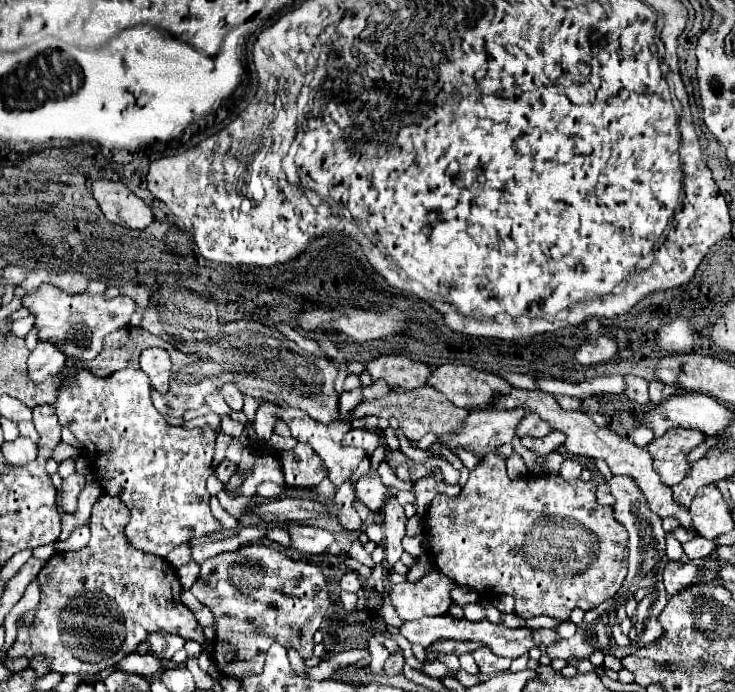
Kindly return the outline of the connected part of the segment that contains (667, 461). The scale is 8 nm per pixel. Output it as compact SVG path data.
M674 428L648 444L648 452L654 460L654 470L664 484L678 484L686 476L690 468L686 454L700 442L704 442L702 432L690 428Z

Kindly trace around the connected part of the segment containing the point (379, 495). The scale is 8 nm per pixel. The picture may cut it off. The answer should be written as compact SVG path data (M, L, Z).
M368 470L368 474L356 482L356 498L362 500L370 510L382 510L384 500L388 498L388 486L382 484L374 470Z

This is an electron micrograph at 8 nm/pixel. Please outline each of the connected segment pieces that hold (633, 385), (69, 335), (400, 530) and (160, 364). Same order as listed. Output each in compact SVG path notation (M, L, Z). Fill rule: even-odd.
M628 374L624 376L626 380L626 390L624 394L632 400L632 402L638 402L638 404L648 404L648 382L640 376L634 376L634 374Z
M42 284L34 294L22 296L22 306L30 310L30 314L36 318L36 332L40 342L50 342L66 358L74 360L92 360L100 354L102 342L106 334L116 332L124 326L128 326L130 316L136 310L136 302L130 296L118 296L118 298L106 298L104 294L66 294L64 290Z
M394 496L386 500L384 506L384 548L386 548L386 562L394 566L402 556L402 538L406 536L406 514L404 508L396 502Z
M146 348L140 356L140 370L148 374L150 384L158 394L168 392L172 362L164 348Z

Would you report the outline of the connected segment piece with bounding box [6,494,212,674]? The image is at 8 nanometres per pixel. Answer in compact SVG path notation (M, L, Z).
M102 494L94 508L90 518L90 530L92 538L86 548L76 552L58 552L54 554L40 574L36 576L42 598L36 606L36 616L30 626L20 626L18 636L14 644L6 650L8 658L36 658L44 656L54 672L60 674L98 674L102 670L112 668L116 662L120 662L126 654L134 652L140 642L144 642L146 634L150 630L166 630L172 634L178 634L182 638L192 638L198 642L208 642L208 652L212 650L212 640L206 640L202 634L202 628L190 608L186 608L180 602L182 586L178 582L176 570L170 568L170 564L164 558L154 558L152 554L146 554L138 548L134 548L126 536L124 526L130 518L130 512L126 506L108 494Z

